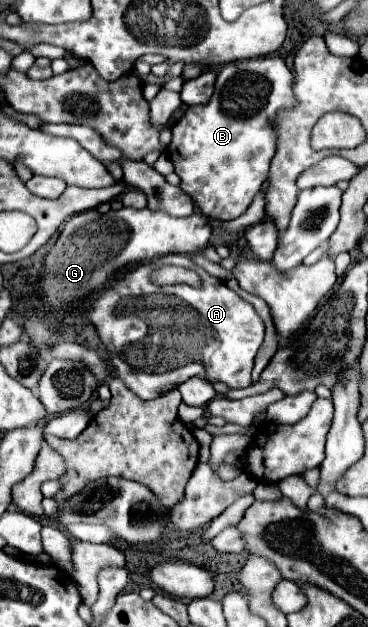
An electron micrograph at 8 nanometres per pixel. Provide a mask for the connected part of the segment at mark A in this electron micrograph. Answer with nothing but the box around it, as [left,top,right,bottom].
[88,254,264,400]

